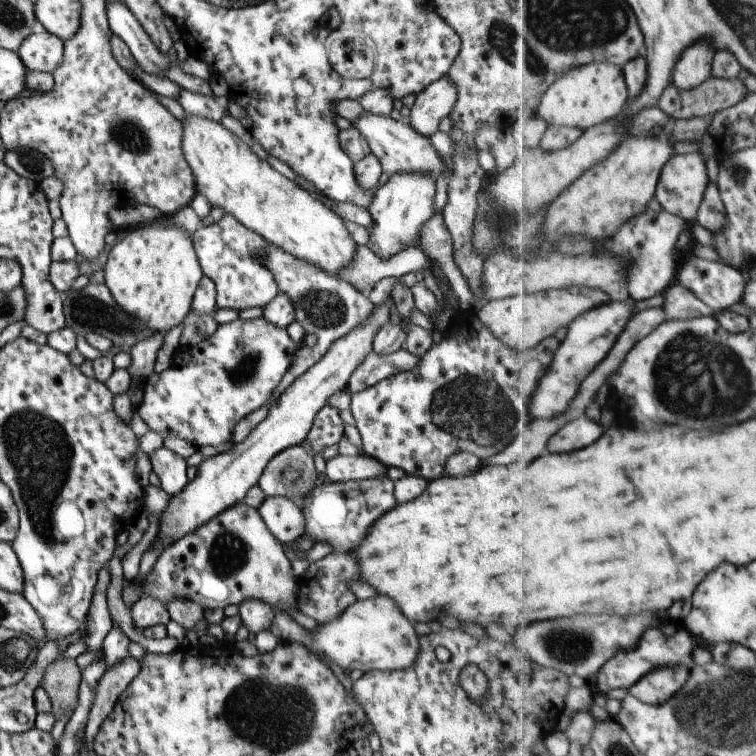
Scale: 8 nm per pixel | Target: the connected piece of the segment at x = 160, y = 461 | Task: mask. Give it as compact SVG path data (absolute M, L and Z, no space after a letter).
M162 447L156 450L150 458L153 471L159 476L160 488L169 497L177 495L189 483L188 466L185 459L178 454Z

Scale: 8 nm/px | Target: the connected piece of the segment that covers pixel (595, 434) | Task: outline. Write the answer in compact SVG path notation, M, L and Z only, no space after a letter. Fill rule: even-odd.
M582 416L568 426L564 426L550 439L552 452L574 452L580 448L588 448L604 436L604 426L588 416Z

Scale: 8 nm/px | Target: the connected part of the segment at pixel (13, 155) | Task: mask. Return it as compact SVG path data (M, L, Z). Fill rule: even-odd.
M21 144L5 150L4 164L9 166L22 178L40 183L46 177L53 176L52 162L43 154L32 148L25 148Z

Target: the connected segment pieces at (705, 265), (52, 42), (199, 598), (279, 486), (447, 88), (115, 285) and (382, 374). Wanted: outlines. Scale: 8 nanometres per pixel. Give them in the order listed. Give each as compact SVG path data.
M696 257L681 258L678 283L694 290L713 309L726 311L736 303L745 302L746 282L742 270L730 264Z
M37 28L22 42L17 55L28 70L54 73L63 59L63 42L50 32Z
M244 501L238 502L214 516L210 522L200 526L198 530L186 534L178 542L170 544L152 570L144 576L140 598L156 598L162 606L167 606L172 598L188 598L194 600L202 610L224 609L226 606L240 606L244 600L262 600L266 602L275 613L286 612L289 615L293 610L299 610L296 606L298 596L298 580L294 574L293 566L284 553L284 548L279 540L276 540L260 513L255 508L246 506Z
M303 443L274 456L264 468L258 486L266 496L286 496L300 505L300 498L314 488L317 476L314 458Z
M448 74L440 80L429 84L417 94L410 111L409 125L422 136L431 137L439 130L440 122L448 117L458 98L458 88L448 78Z
M162 216L148 226L131 227L124 240L108 252L103 269L104 284L110 289L114 302L155 333L165 334L186 320L195 290L204 276L192 237L178 228L176 222L179 221L175 217Z
M405 347L392 354L376 354L372 349L350 376L347 389L351 394L362 392L389 376L414 370L420 361L418 356L410 354Z

